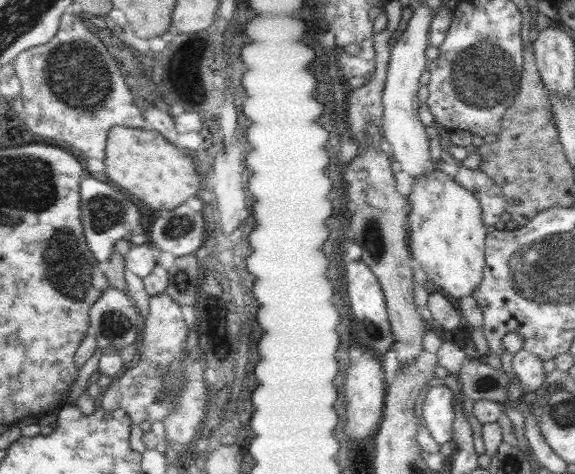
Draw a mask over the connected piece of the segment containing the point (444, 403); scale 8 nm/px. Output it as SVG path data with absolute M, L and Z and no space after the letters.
M445 384L428 389L422 405L422 417L432 438L441 446L452 439L454 407L452 391Z

